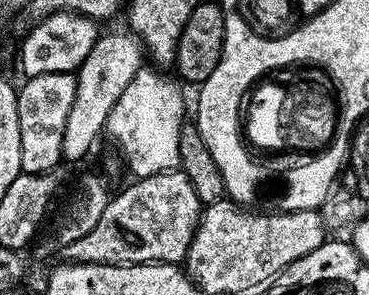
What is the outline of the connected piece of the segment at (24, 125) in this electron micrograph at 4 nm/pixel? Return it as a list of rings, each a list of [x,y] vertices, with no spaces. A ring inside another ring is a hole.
[[[76,73],[41,74],[26,77],[17,88],[17,126],[21,126],[21,166],[29,174],[54,172],[63,160],[63,135],[73,98],[77,94]]]

